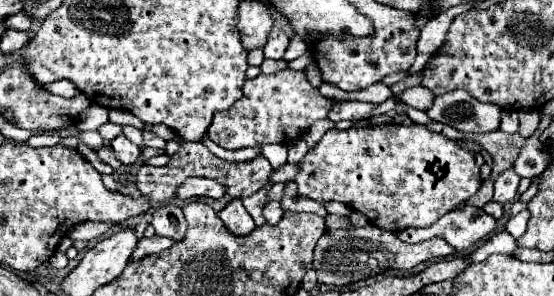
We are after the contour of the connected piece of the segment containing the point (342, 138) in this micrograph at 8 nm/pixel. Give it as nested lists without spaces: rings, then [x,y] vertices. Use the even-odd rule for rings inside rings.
[[[392,122],[382,126],[362,126],[348,130],[332,128],[312,150],[308,150],[300,166],[300,174],[294,178],[300,194],[316,202],[348,202],[350,208],[366,214],[372,224],[390,232],[400,232],[410,226],[426,228],[458,204],[470,200],[482,186],[480,166],[476,164],[474,156],[468,150],[460,148],[454,140],[436,134],[422,124],[404,126]]]

